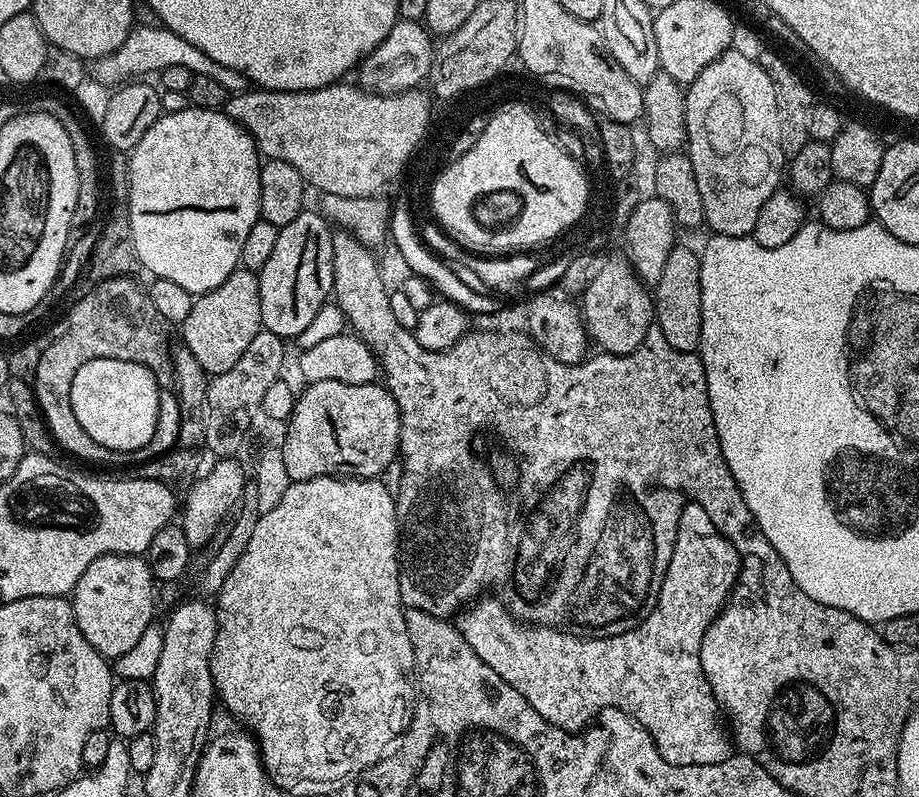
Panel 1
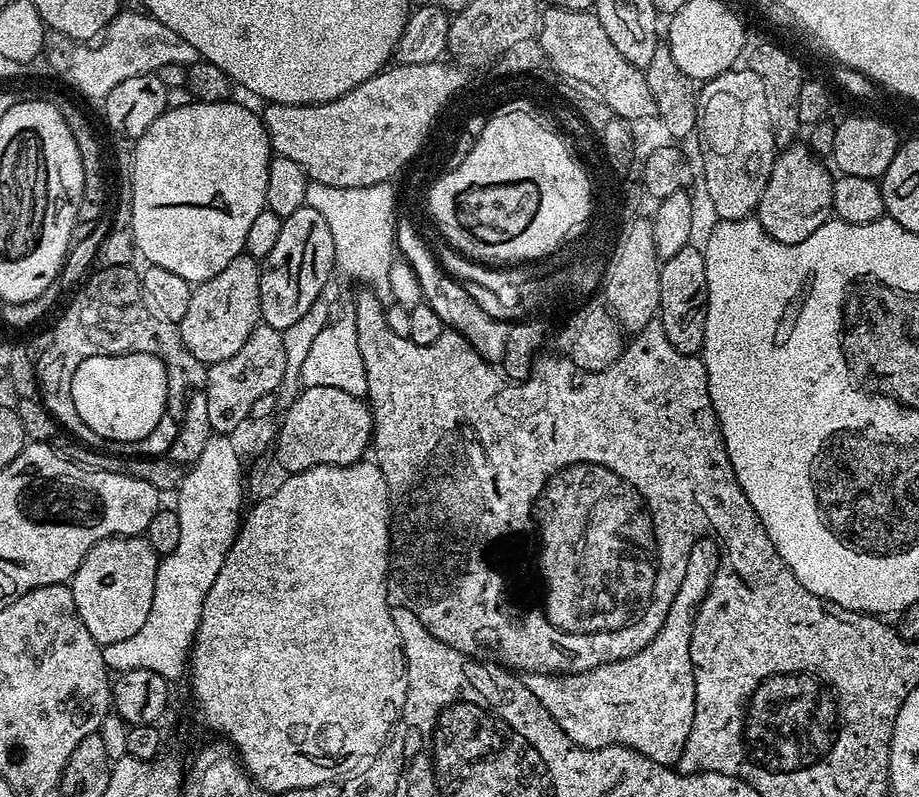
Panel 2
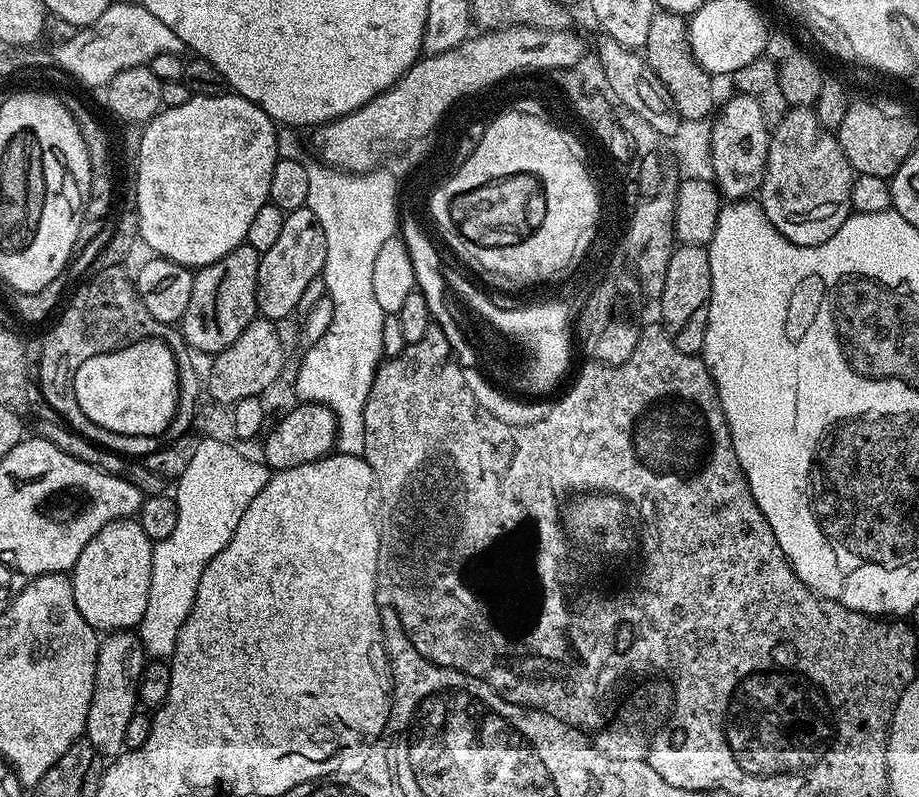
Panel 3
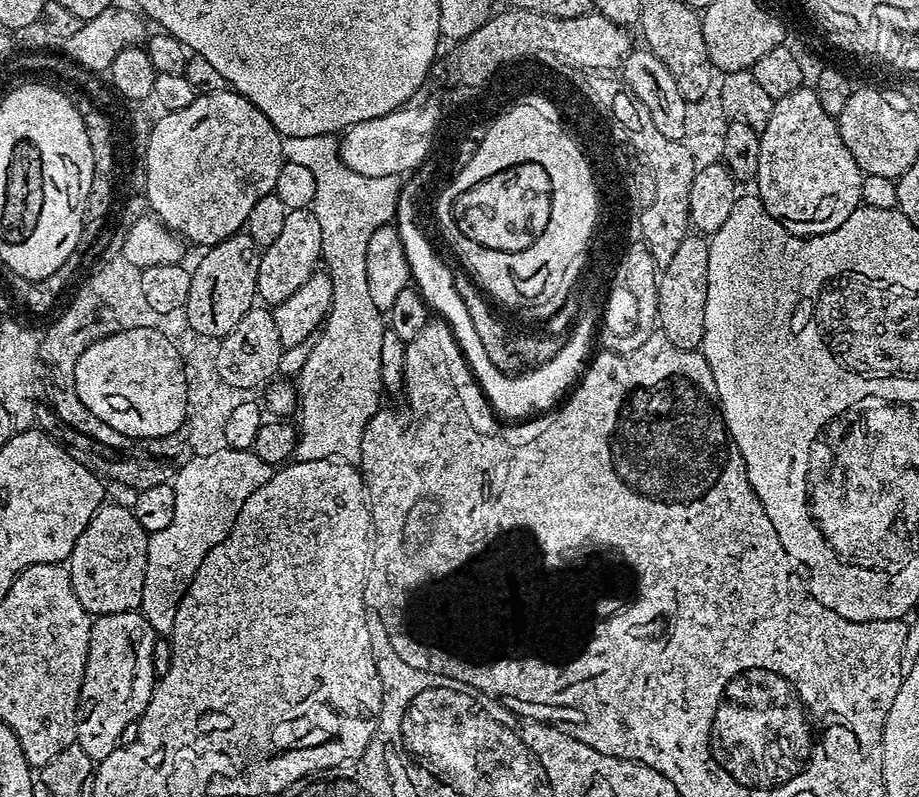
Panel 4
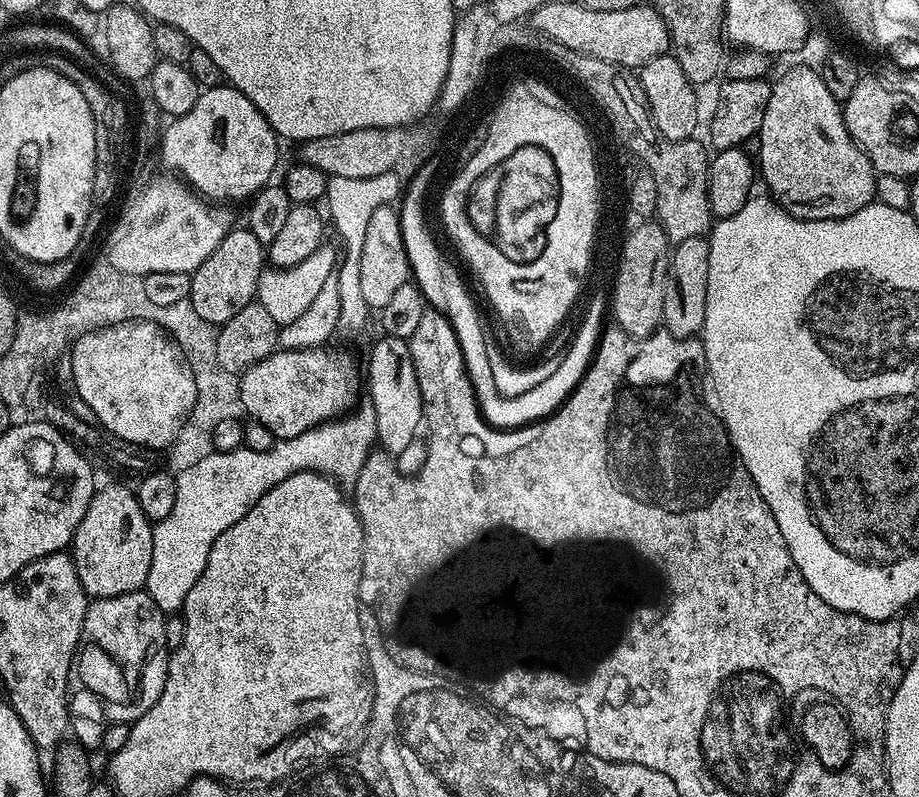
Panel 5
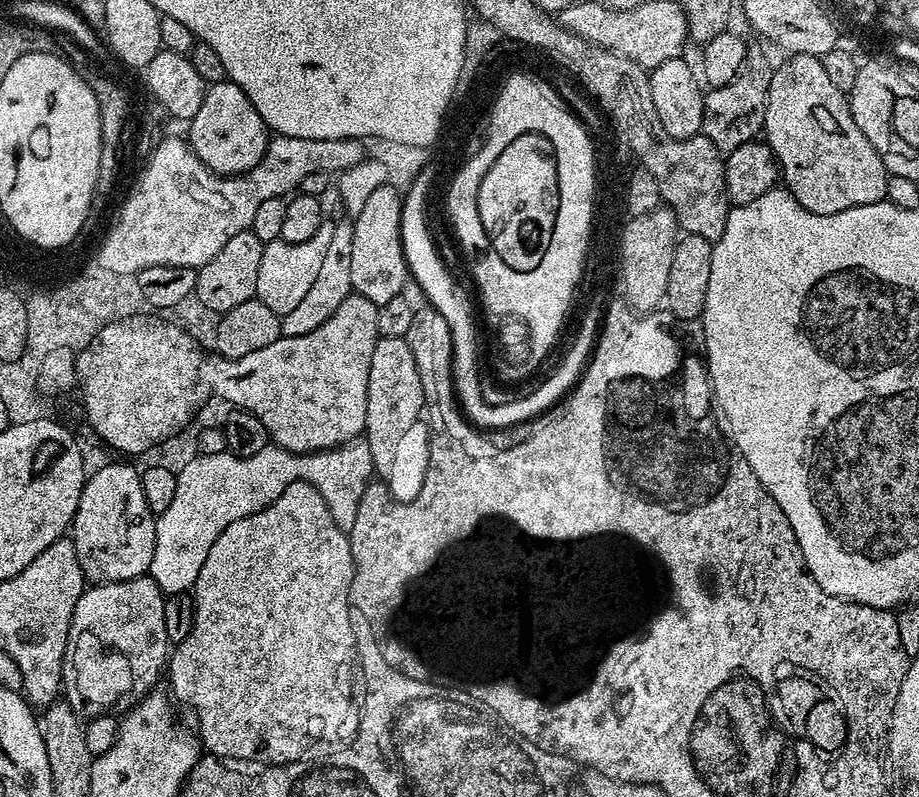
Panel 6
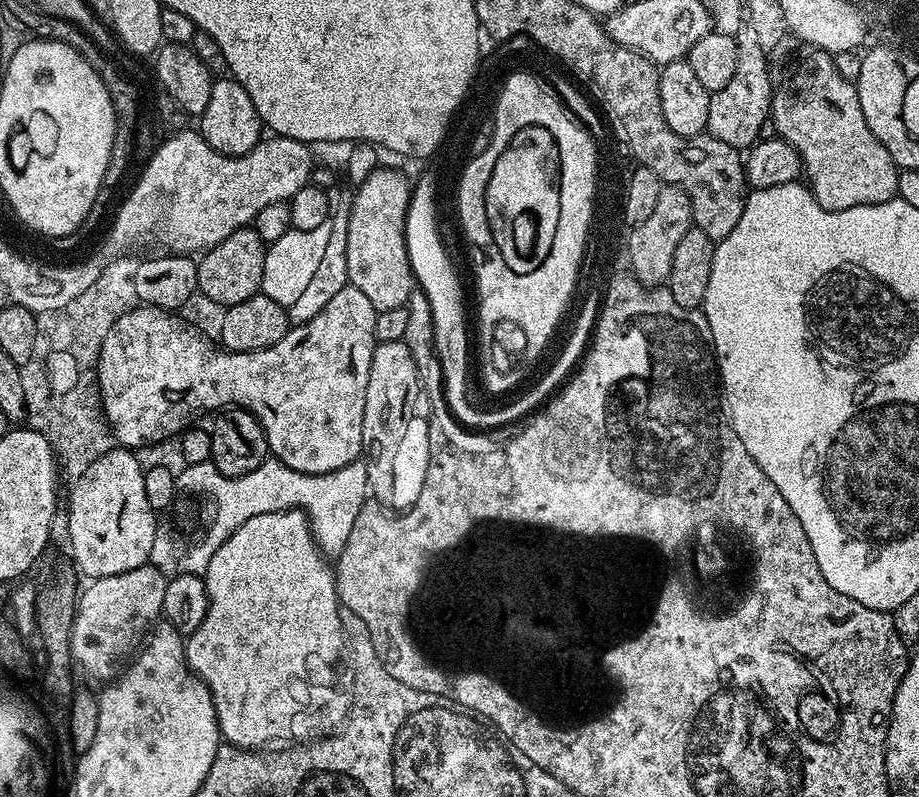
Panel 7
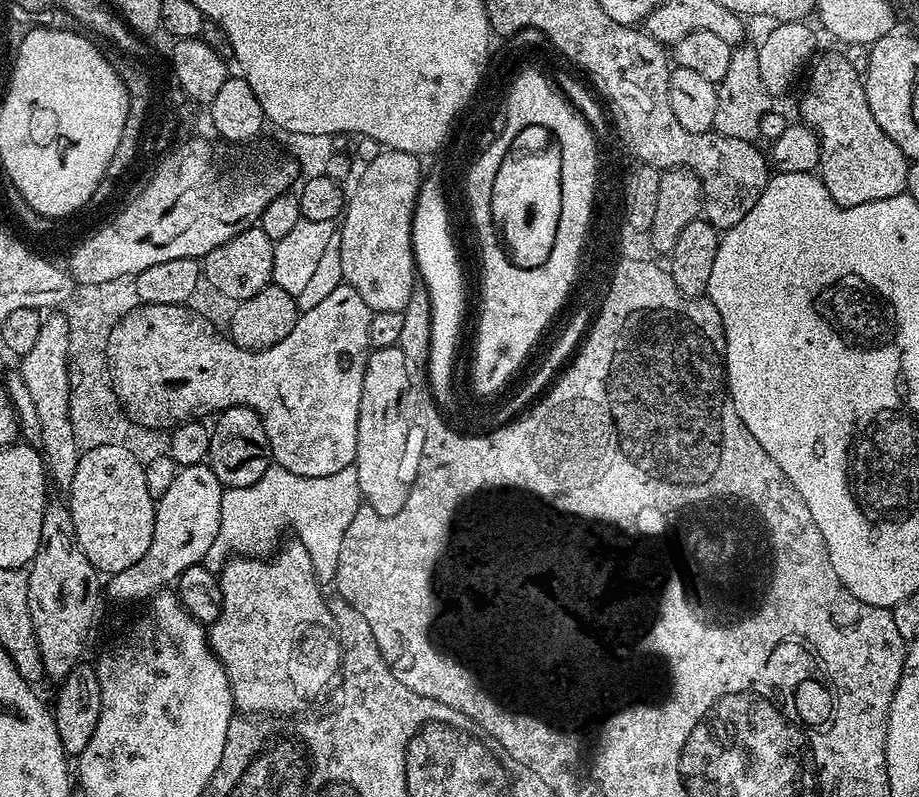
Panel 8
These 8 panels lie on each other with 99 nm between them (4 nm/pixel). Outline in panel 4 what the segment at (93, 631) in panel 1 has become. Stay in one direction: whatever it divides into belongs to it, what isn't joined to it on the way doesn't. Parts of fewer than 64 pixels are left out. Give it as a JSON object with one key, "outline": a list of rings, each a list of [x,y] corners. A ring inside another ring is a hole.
{"outline":[[[105,502],[82,530],[66,567],[74,582],[74,594],[88,615],[95,618],[106,614],[137,611],[142,602],[142,582],[146,582],[146,550],[149,533],[138,526],[131,507]]]}

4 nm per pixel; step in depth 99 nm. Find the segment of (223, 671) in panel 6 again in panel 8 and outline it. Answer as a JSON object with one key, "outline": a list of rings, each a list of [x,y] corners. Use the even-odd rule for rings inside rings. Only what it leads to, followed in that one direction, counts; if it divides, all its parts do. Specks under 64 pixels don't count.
{"outline":[[[295,538],[289,539],[289,541],[289,544],[287,541],[279,549],[275,558],[233,558],[218,573],[222,586],[222,614],[218,614],[218,622],[214,622],[210,626],[208,643],[212,645],[212,652],[220,659],[220,665],[228,675],[235,711],[240,714],[251,714],[256,718],[292,718],[295,712],[302,711],[311,700],[318,699],[323,694],[324,687],[335,676],[337,679],[342,668],[340,637],[336,634],[336,623],[328,609],[328,600],[320,593],[322,585],[314,574],[314,566],[309,561],[309,555],[306,554],[306,548],[302,546],[302,542]]]}

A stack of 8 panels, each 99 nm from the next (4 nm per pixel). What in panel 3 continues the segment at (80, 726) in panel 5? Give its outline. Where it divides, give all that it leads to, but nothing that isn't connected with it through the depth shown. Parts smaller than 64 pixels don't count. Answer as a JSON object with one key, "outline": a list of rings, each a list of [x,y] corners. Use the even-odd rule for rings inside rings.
{"outline":[[[135,631],[114,632],[103,637],[98,662],[96,663],[94,698],[90,702],[90,714],[86,718],[86,726],[84,727],[86,739],[98,749],[101,757],[115,758],[125,751],[126,726],[129,724],[132,715],[138,710],[137,688],[145,665],[146,653],[144,647],[140,644],[139,635]]]}

